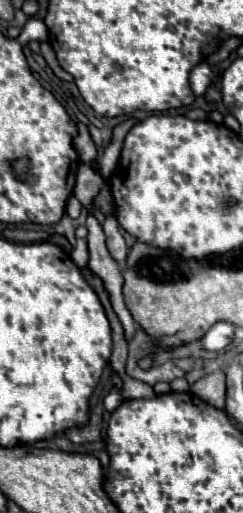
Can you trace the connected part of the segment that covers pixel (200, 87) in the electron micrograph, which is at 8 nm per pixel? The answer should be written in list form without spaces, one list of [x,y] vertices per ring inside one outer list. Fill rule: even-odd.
[[[201,62],[199,66],[195,66],[191,70],[191,76],[189,76],[193,94],[195,96],[203,96],[205,90],[209,88],[209,84],[211,84],[211,78],[213,78],[213,72],[211,72],[211,66],[207,62]]]

